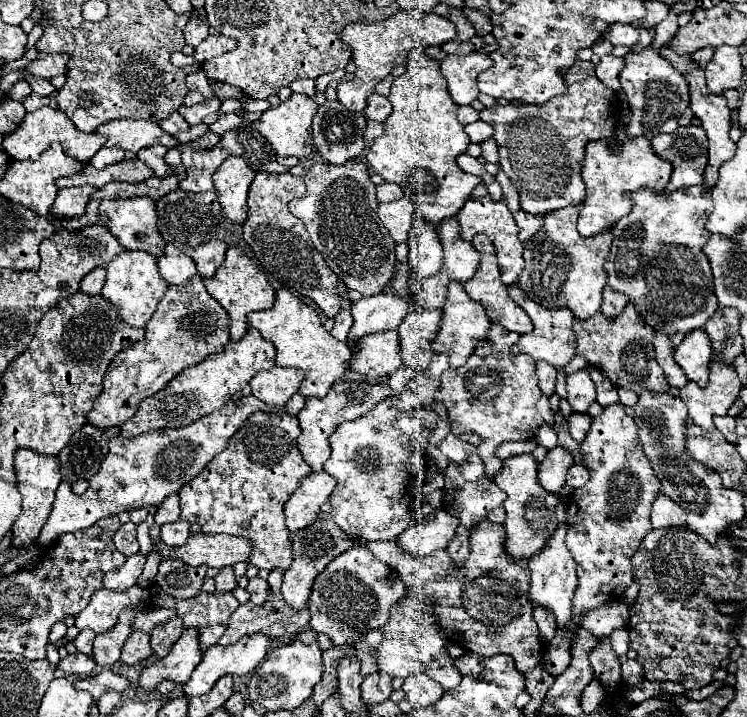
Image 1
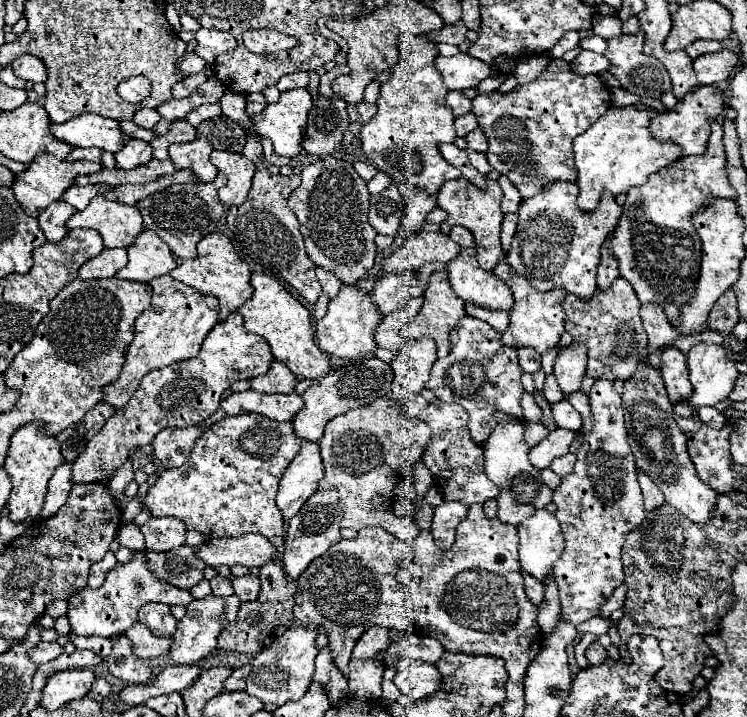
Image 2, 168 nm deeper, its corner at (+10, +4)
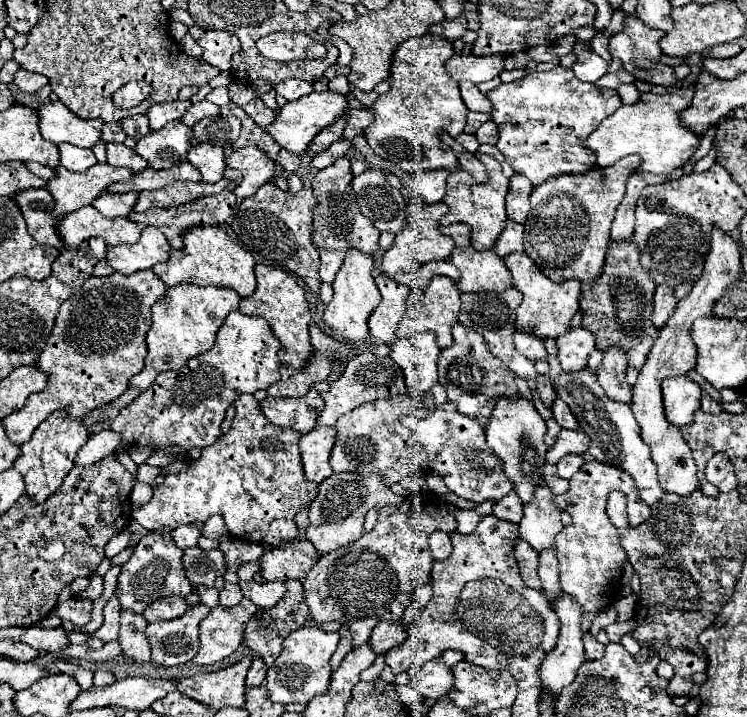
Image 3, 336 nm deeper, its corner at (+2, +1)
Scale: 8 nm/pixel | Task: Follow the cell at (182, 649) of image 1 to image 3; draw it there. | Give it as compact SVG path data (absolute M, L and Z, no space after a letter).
M244 597L236 607L214 607L200 623L200 651L194 657L198 665L218 663L232 655L244 637L244 627L250 621L256 605Z

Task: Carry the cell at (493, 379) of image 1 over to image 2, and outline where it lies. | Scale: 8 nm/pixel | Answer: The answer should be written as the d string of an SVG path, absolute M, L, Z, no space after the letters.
M464 316L450 334L450 354L434 362L430 370L430 380L426 382L426 388L432 390L438 400L456 402L468 412L470 434L472 440L478 444L488 440L492 428L496 426L496 412L504 412L514 420L524 418L520 408L524 388L520 382L522 368L518 362L518 352L504 346L500 338L502 334L498 334L490 324L484 324L484 320Z

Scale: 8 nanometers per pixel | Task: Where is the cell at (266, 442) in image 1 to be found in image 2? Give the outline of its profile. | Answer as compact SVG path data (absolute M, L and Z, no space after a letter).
M240 414L226 416L224 420L212 424L196 442L188 462L174 470L164 470L154 486L150 486L144 506L152 516L176 516L188 530L200 532L204 538L222 536L242 536L246 532L262 534L274 546L274 562L282 560L284 554L284 518L276 506L276 490L282 472L300 452L300 440L294 436L292 422L276 422L260 414Z

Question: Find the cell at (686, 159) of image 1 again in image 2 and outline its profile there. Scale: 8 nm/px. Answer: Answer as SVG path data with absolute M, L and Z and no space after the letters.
M698 86L684 100L680 100L674 110L668 110L666 114L658 114L656 118L652 118L650 132L660 142L678 144L682 148L682 158L700 156L706 150L706 142L710 136L710 122L722 114L724 104L726 104L726 94L716 92L714 86Z

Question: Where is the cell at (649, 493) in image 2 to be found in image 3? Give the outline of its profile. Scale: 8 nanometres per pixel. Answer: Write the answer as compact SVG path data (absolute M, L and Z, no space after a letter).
M588 367L580 373L560 373L558 379L554 381L554 391L570 407L570 411L578 419L582 431L592 439L588 453L600 463L608 463L612 467L622 467L636 481L640 497L648 505L654 505L664 495L664 491L656 479L656 465L650 459L650 447L640 439L640 425L636 423L630 405L608 399L608 395L604 395L604 389L600 387L596 375L590 373Z

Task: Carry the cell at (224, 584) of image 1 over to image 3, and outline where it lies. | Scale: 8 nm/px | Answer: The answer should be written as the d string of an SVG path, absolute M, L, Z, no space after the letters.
M226 583L224 589L220 591L220 605L224 607L234 607L240 603L240 599L242 599L242 591L234 583Z

